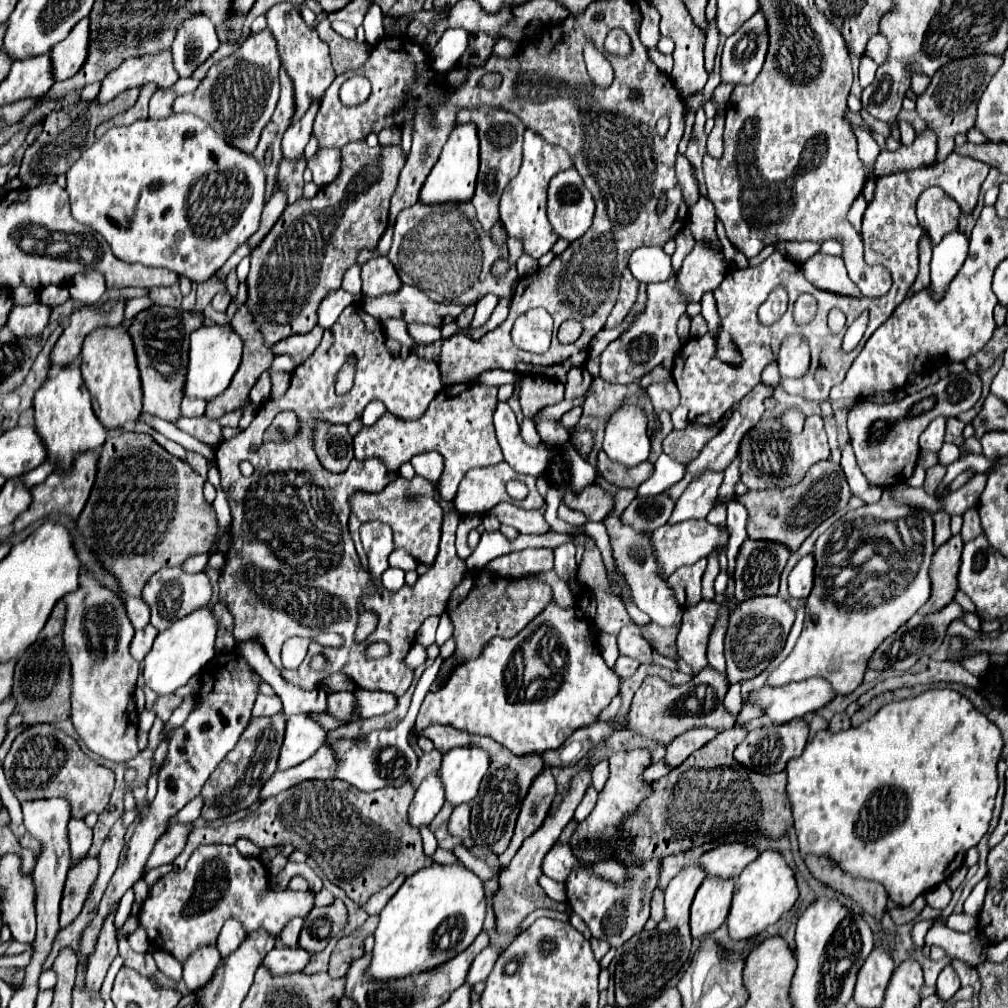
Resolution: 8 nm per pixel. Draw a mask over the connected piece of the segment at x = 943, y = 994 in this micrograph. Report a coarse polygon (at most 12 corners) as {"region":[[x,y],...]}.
{"region":[[945,966],[937,978],[937,996],[951,998],[959,990],[953,966]]}

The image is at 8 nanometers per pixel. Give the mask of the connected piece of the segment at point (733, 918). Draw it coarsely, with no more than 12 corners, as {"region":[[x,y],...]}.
{"region":[[779,852],[735,878],[729,938],[749,940],[795,904]]}

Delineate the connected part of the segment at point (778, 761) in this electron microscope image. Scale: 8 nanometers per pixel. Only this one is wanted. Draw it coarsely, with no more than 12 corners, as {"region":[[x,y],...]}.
{"region":[[797,718],[751,730],[735,760],[775,774],[803,752],[809,724]]}

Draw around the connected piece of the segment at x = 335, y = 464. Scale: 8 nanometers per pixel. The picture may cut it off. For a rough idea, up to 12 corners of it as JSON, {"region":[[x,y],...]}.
{"region":[[313,422],[319,462],[341,472],[353,460],[347,424]]}

